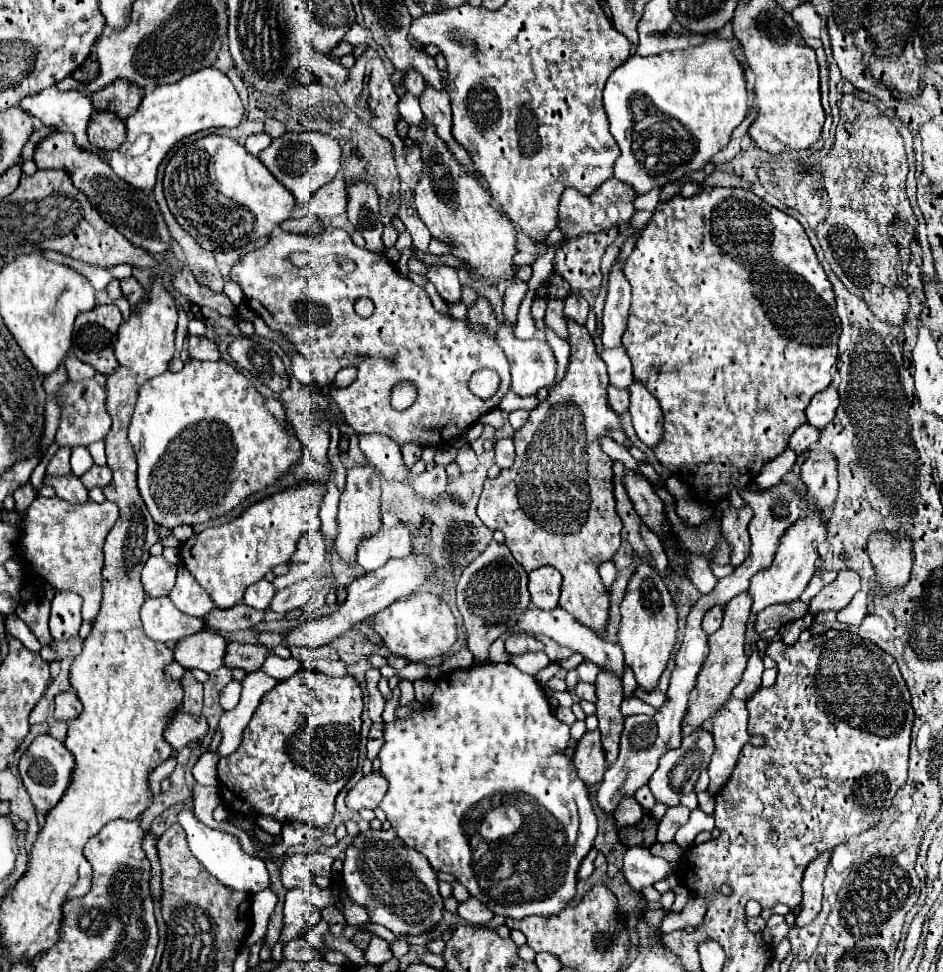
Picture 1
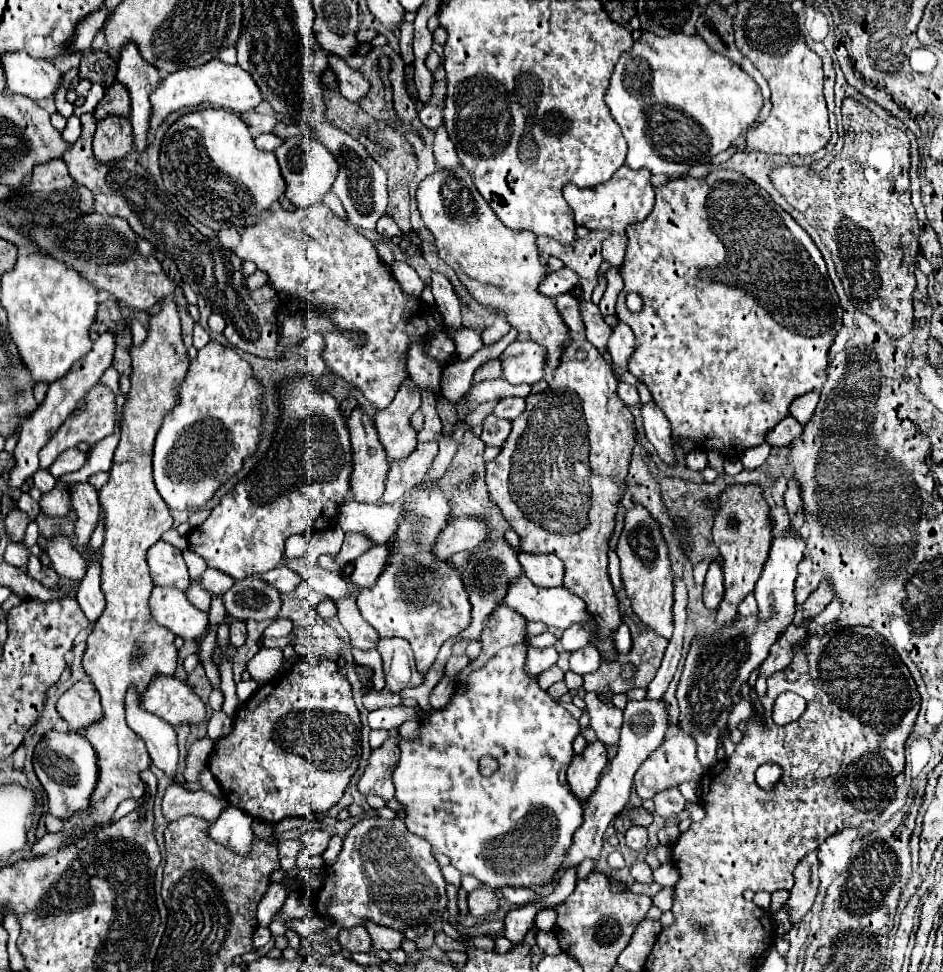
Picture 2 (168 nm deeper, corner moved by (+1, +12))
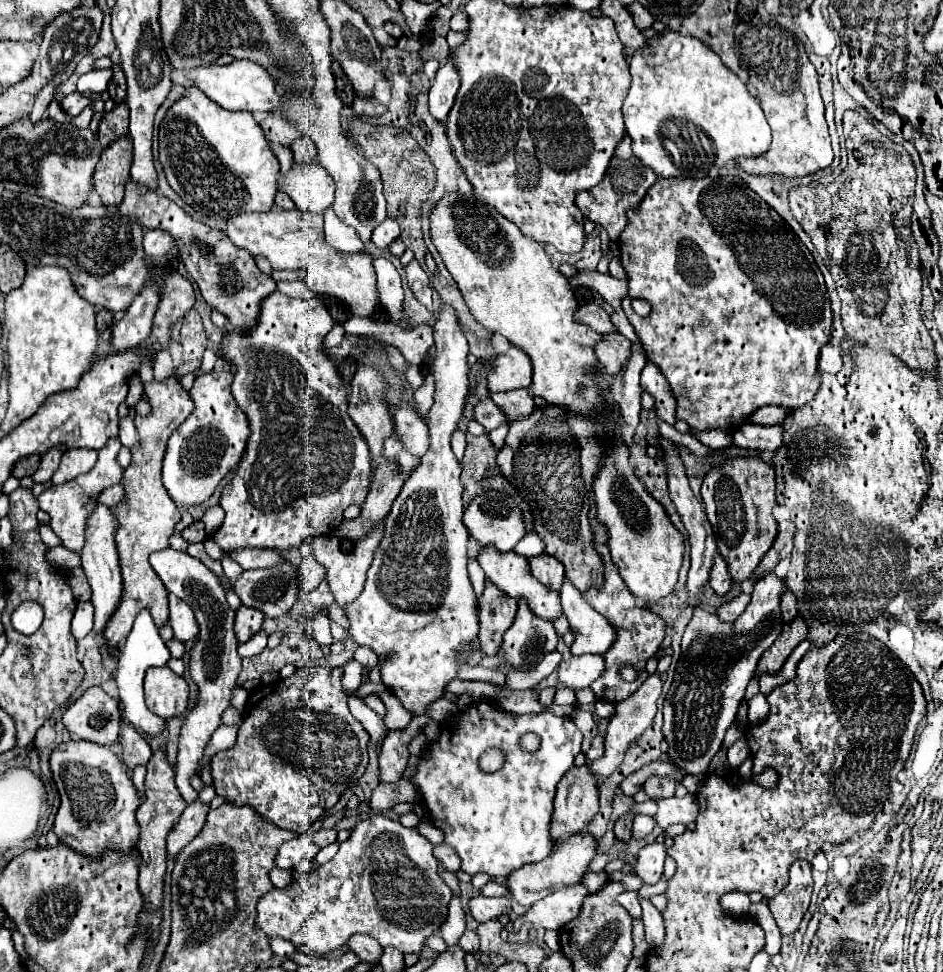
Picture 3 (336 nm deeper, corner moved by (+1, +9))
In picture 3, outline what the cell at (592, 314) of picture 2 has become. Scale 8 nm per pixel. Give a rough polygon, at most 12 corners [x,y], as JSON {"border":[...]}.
{"border":[[617,331],[603,333],[595,355],[613,377],[629,357],[631,341]]}

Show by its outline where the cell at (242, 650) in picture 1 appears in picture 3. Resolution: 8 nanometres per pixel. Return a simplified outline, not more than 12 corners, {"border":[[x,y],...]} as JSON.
{"border":[[239,607],[235,613],[235,637],[247,643],[261,631],[263,613]]}

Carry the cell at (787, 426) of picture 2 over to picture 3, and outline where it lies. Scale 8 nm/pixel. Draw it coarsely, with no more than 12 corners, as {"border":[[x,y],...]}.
{"border":[[747,423],[733,433],[741,449],[777,451],[783,427]]}

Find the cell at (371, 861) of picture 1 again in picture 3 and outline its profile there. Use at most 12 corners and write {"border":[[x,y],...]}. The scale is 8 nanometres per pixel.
{"border":[[385,815],[257,903],[319,955],[353,933],[421,953],[451,889],[433,845]]}

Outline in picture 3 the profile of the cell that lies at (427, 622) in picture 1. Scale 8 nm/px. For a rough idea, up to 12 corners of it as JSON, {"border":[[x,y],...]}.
{"border":[[433,323],[429,451],[345,613],[413,715],[479,631],[451,451],[469,345]]}

